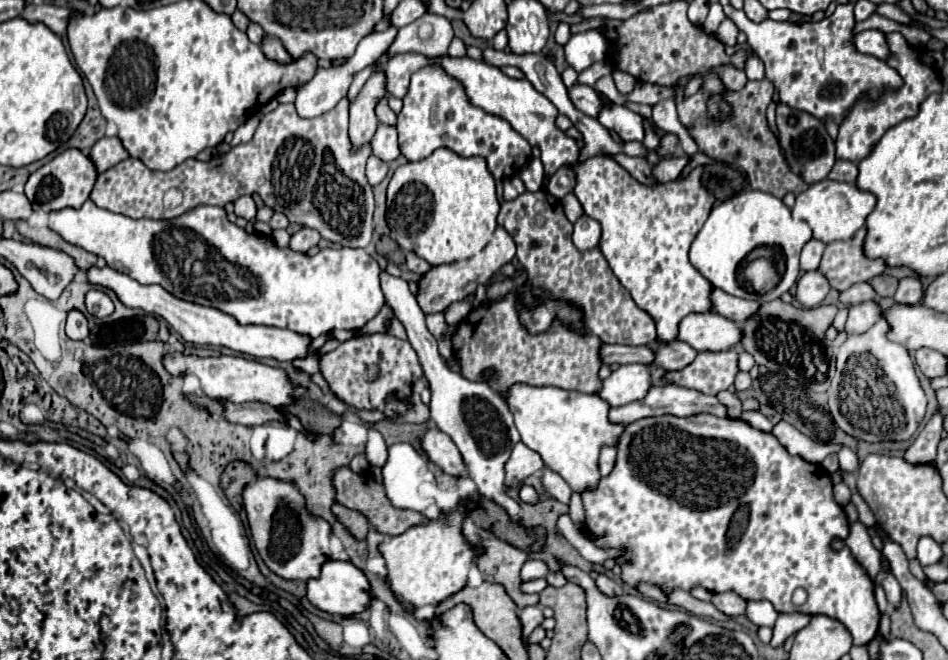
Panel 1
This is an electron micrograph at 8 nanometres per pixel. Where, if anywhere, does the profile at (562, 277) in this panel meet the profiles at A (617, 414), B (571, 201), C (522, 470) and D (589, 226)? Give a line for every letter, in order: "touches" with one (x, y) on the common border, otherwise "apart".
A: apart
B: touches (564, 213)
C: apart
D: touches (575, 245)

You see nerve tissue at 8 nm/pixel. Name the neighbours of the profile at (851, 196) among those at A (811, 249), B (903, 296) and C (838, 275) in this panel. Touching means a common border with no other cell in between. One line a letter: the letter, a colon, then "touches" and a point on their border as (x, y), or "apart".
A: touches (819, 240)
B: apart
C: touches (845, 238)

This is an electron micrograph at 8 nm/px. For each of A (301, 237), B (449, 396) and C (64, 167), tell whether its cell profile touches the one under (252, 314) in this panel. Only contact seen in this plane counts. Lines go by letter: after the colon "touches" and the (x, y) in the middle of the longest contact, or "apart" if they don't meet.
A: touches (297, 251)
B: touches (381, 288)
C: touches (70, 206)

